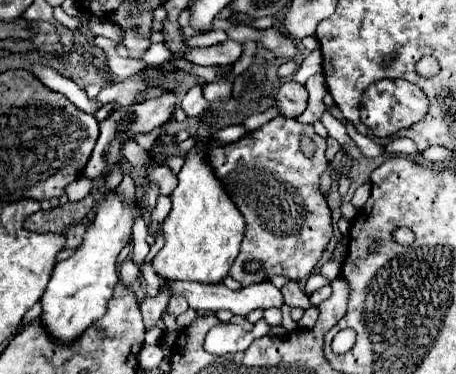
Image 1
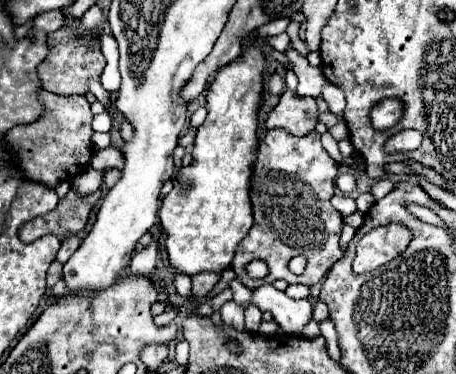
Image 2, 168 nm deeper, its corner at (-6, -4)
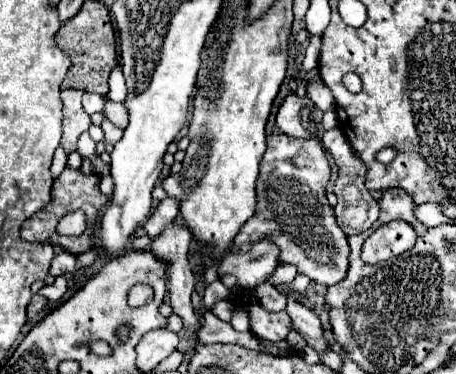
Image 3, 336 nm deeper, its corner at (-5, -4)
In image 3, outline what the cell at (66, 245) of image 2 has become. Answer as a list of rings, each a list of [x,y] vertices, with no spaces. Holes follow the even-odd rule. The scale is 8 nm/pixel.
[[[63,250],[59,254],[55,254],[53,262],[51,262],[51,276],[59,276],[59,274],[65,274],[65,272],[75,272],[77,268],[77,256]]]

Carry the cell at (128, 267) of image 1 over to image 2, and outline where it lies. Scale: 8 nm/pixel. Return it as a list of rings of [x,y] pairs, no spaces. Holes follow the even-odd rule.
[[[152,238],[152,242],[132,258],[130,272],[142,276],[152,274],[156,270],[156,260],[158,260],[158,238]]]

